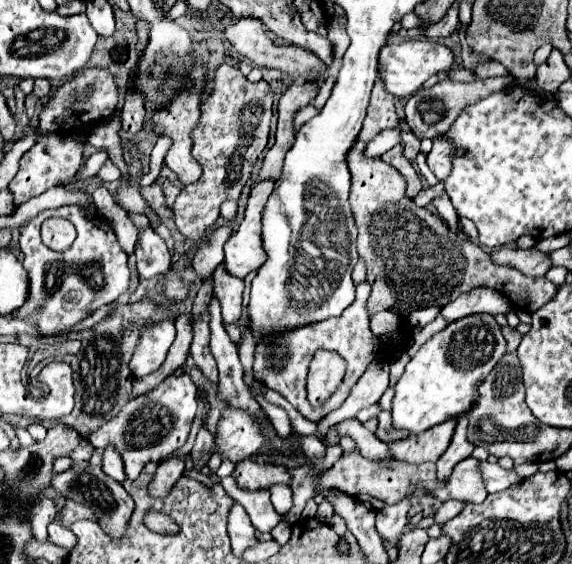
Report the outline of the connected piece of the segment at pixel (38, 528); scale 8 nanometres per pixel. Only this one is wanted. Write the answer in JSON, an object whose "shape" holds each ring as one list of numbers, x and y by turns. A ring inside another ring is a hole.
{"shape":[[46,495,40,499,40,503,36,503,32,507,32,513,30,513,30,517,32,517,32,535,38,541,42,541,42,543,48,541,46,525,54,519,54,515,56,515,56,507,54,507,52,499,46,497]]}

